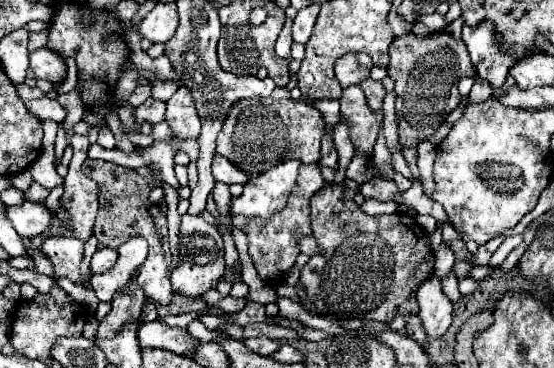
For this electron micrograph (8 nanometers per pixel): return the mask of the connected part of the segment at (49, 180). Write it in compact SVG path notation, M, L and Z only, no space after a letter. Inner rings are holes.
M44 121L42 125L44 125L44 147L40 157L30 165L30 173L32 173L32 179L38 181L40 185L54 189L56 185L64 183L64 179L56 173L56 165L54 165L54 139L56 139L58 123Z

